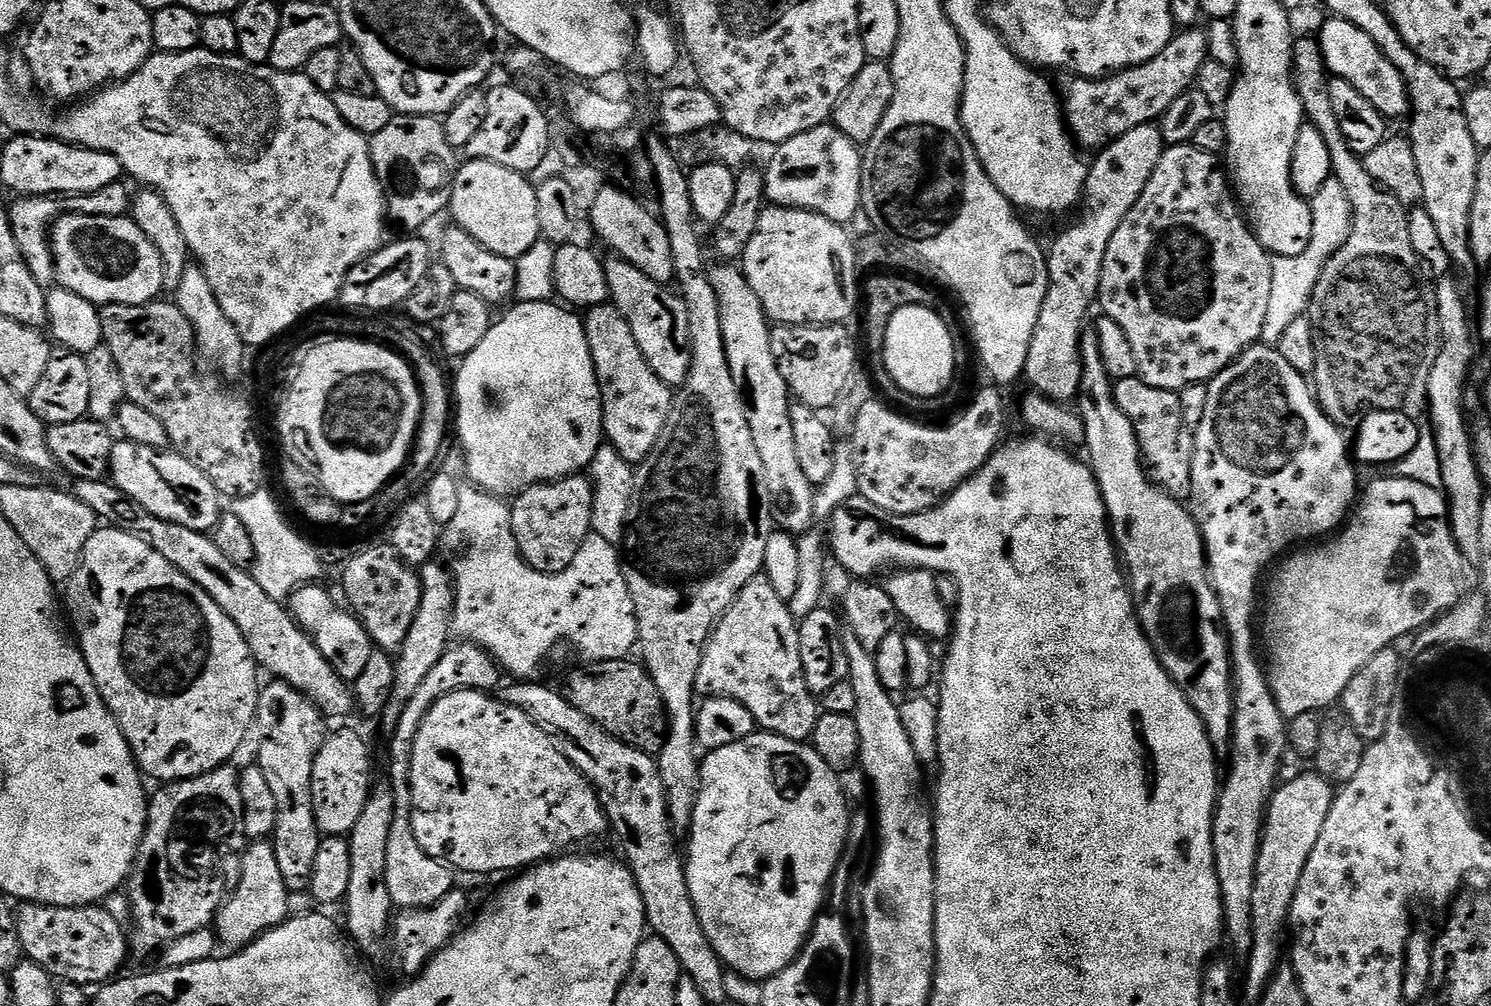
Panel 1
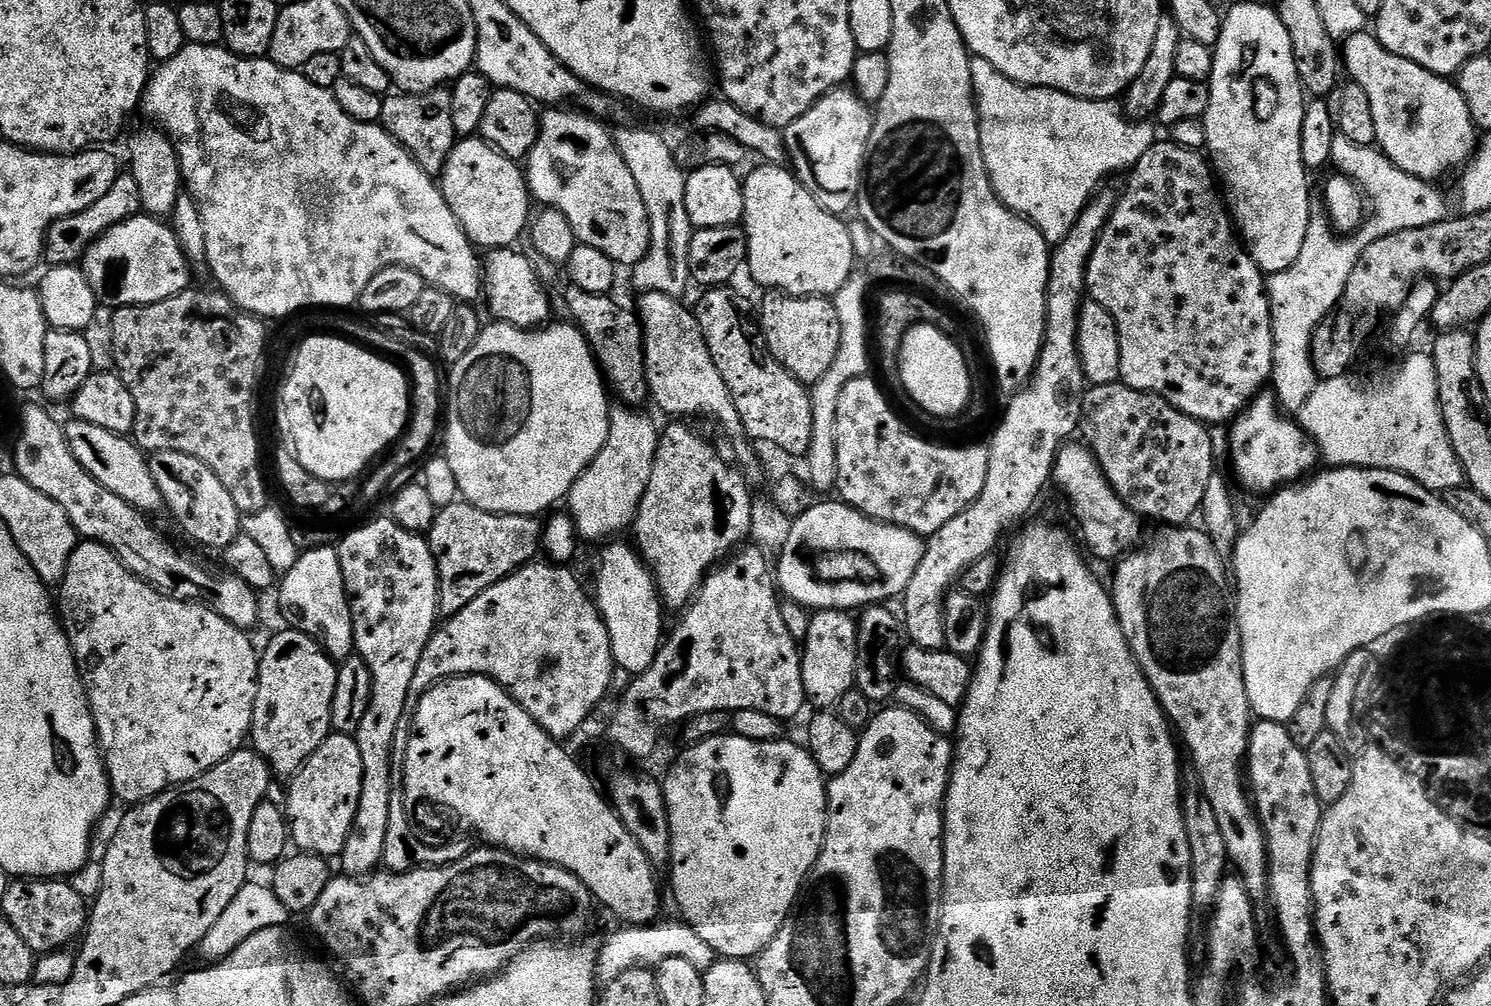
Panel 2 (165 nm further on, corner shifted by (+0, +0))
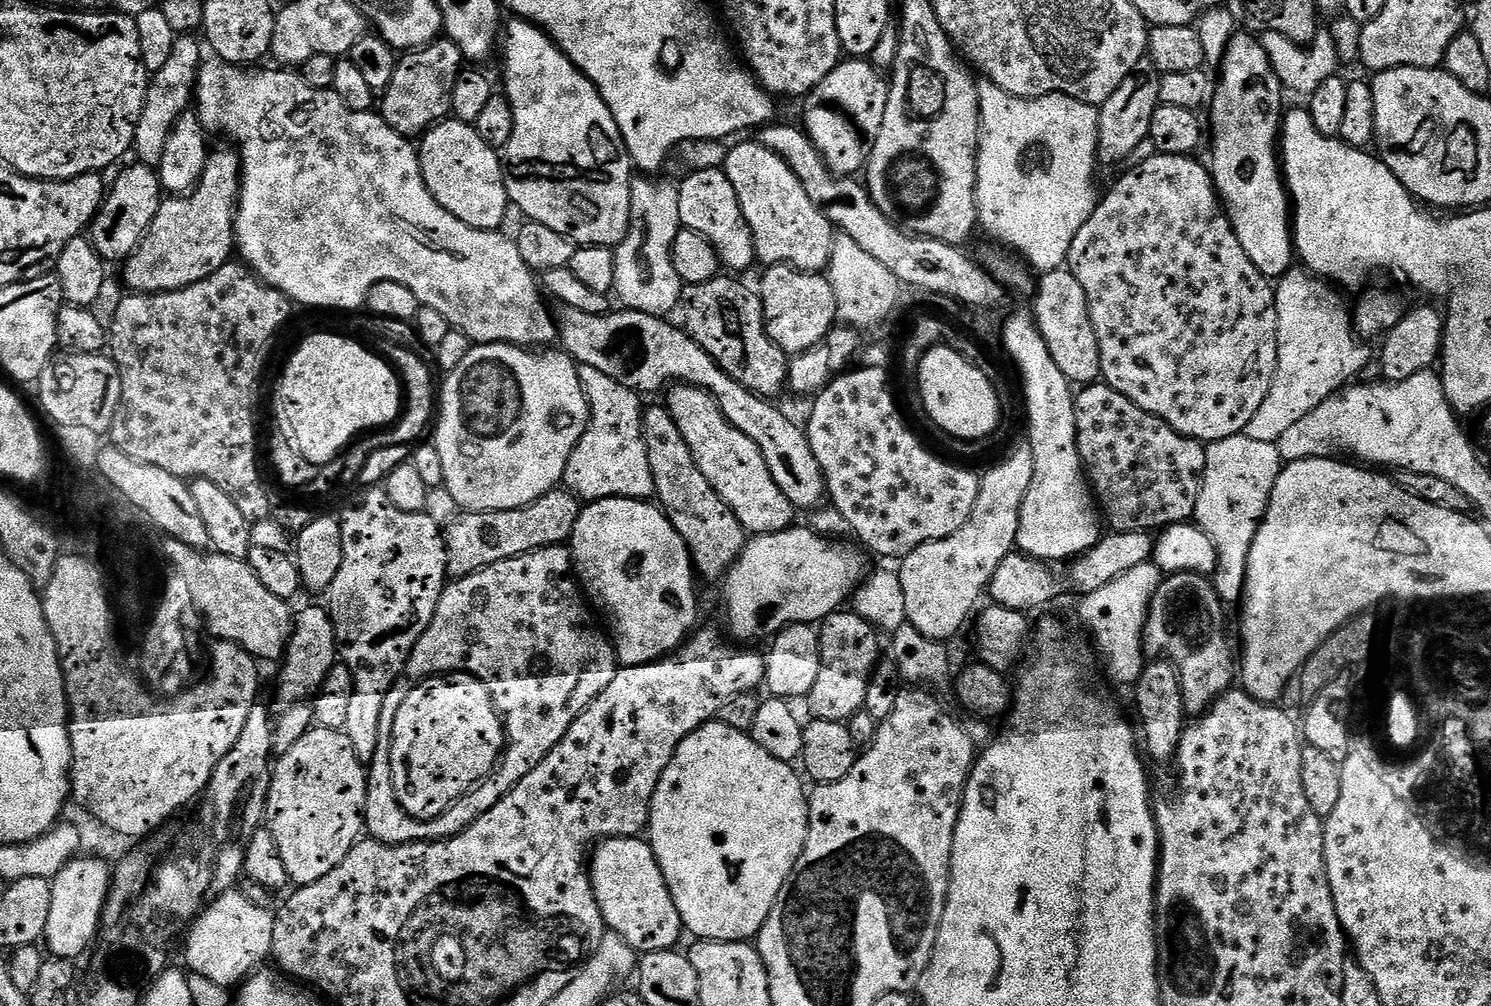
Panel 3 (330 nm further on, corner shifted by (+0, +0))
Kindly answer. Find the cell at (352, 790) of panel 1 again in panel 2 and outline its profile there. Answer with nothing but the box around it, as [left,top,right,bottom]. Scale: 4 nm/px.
[286,734,362,858]

